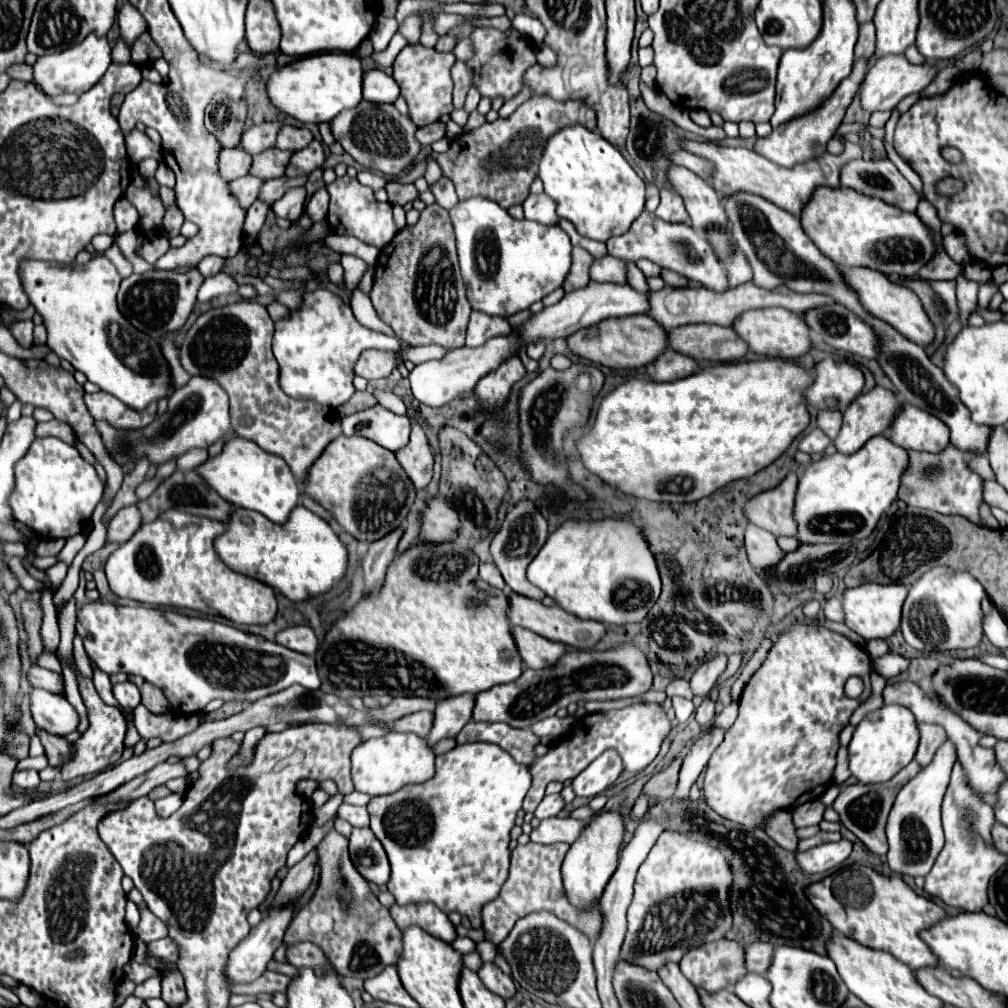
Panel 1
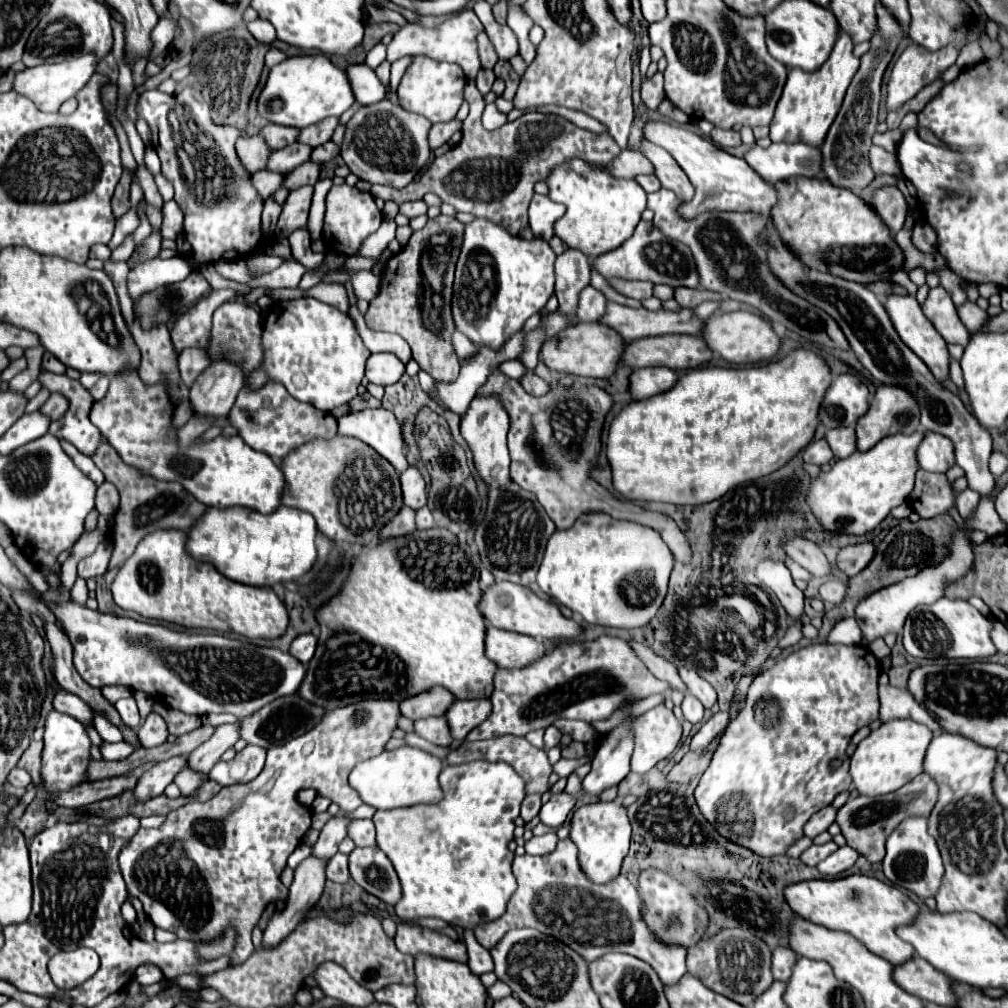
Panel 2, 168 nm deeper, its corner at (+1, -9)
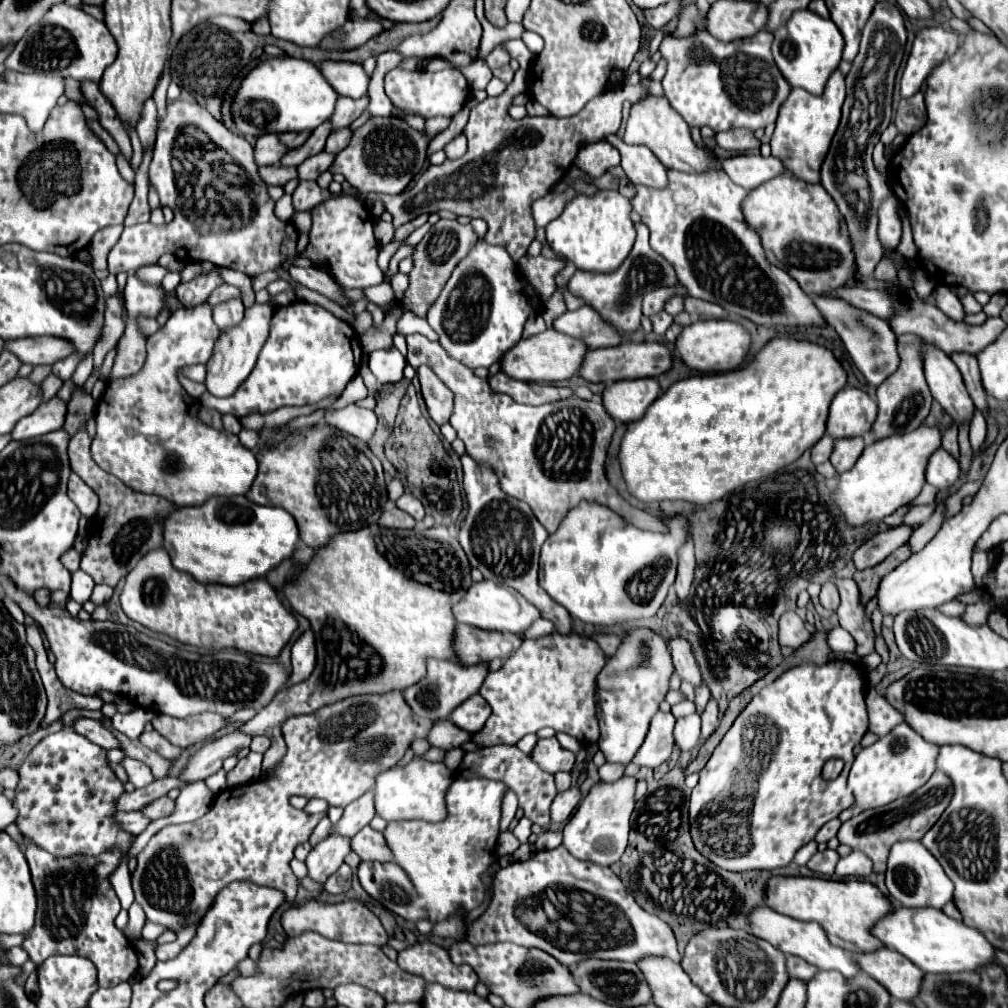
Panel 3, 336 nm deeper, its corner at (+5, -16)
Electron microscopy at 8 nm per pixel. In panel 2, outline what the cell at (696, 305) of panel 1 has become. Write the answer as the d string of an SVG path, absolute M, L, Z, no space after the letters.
M607 301L607 317L603 317L603 321L599 323L613 327L627 343L641 337L667 335L667 333L699 335L705 325L705 321L697 319L691 313L691 309L681 309L677 313L667 309L649 311L649 309L631 309L613 301Z

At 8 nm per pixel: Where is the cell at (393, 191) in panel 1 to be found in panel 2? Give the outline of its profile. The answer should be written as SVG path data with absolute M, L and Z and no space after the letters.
M411 201L411 203L403 203L399 207L399 213L403 213L405 217L413 219L413 217L419 217L419 215L425 215L427 213L427 205L425 201Z

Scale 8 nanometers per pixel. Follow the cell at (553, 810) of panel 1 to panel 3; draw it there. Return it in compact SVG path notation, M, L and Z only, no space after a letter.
M577 786L555 796L555 800L551 804L551 822L555 824L555 828L559 828L571 816L571 812L579 804L579 800L581 800L581 794L579 794Z

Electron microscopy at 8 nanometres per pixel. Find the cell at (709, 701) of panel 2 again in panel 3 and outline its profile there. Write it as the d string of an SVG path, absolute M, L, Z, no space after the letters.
M673 638L669 644L671 656L673 656L673 666L675 674L683 680L689 682L693 688L701 686L701 676L699 676L699 666L695 664L695 658L691 656L691 648L687 640L683 638Z

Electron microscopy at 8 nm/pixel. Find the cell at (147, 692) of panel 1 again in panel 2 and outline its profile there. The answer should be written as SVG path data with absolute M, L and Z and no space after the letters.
M149 713L145 723L139 727L137 735L139 735L139 741L143 747L157 747L167 741L169 731L165 727L165 721L157 713Z

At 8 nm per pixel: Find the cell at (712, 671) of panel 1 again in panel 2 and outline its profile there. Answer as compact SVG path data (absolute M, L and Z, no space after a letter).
M687 695L681 703L681 711L683 711L683 719L689 721L689 723L699 723L703 719L703 705L697 697L693 695Z

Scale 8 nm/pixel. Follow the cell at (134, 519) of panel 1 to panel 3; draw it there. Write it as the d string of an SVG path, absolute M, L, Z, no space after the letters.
M75 570L73 576L71 576L71 598L79 604L85 604L93 592L93 578L89 574L85 574L83 570Z

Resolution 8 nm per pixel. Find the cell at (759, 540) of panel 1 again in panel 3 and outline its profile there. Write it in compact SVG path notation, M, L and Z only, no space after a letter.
M789 610L781 616L781 620L779 620L779 644L781 644L781 648L785 648L785 646L799 648L809 638L811 638L811 634L805 630L805 624L795 610Z

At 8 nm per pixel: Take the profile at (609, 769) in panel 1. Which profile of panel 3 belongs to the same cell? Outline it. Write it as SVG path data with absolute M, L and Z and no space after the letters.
M647 628L631 630L629 636L623 638L617 654L607 660L607 666L597 680L597 706L601 728L599 750L605 754L609 764L627 766L633 760L635 752L643 744L651 716L659 710L659 704L667 694L671 674L673 664L665 640Z

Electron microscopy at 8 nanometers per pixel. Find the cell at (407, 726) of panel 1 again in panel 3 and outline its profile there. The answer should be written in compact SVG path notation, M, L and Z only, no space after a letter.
M437 720L431 730L427 732L425 738L431 746L443 748L443 750L451 750L451 748L459 748L463 742L471 740L471 734L461 732L461 728L455 728L455 724L451 724L449 720Z

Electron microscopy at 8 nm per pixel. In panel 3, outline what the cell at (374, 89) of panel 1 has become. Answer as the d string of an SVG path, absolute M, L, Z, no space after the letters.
M323 62L321 72L331 82L331 86L349 98L363 98L367 96L369 76L365 74L361 64L339 64L339 62Z

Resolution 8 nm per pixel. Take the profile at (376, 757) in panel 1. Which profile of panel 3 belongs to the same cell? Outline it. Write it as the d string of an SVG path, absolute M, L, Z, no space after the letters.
M413 758L405 766L393 766L375 776L373 784L373 804L375 812L391 822L391 820L409 820L419 818L427 822L439 822L447 814L445 808L445 790L453 780L453 772L441 762L427 762L421 758Z

